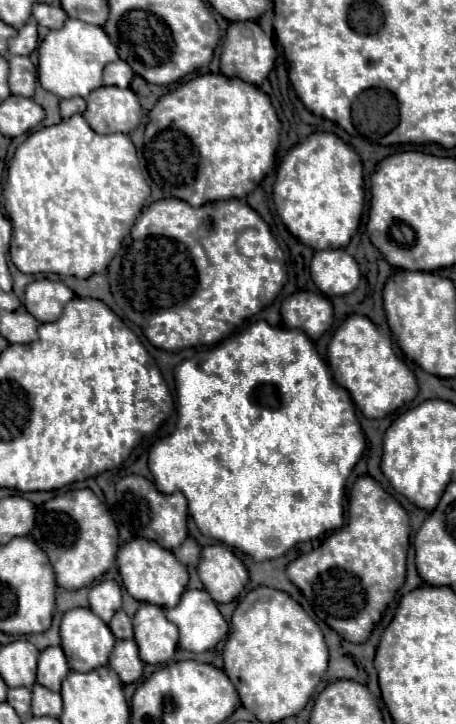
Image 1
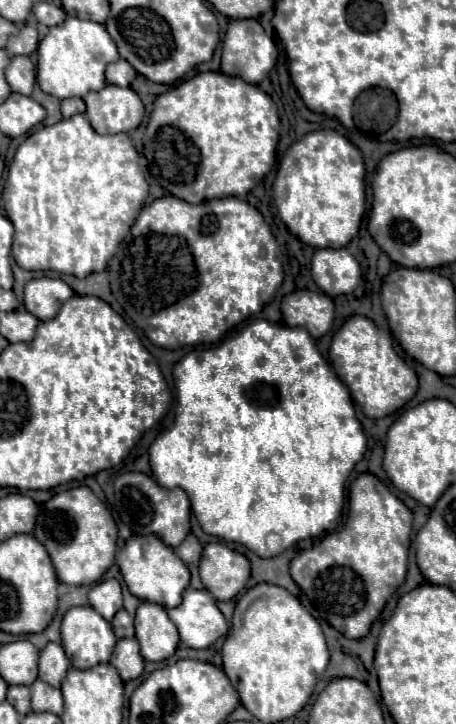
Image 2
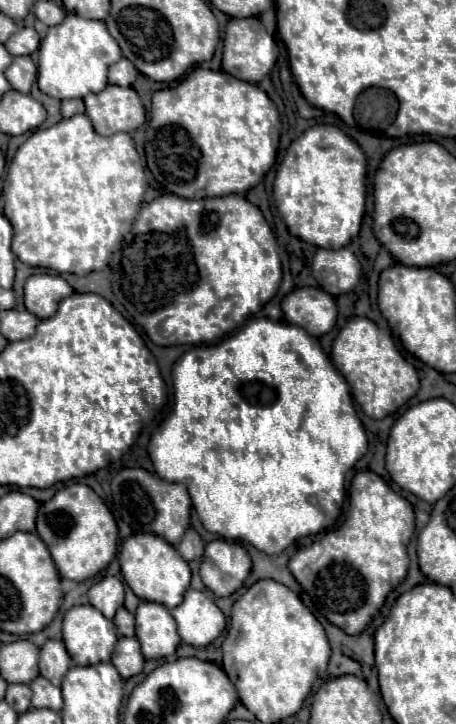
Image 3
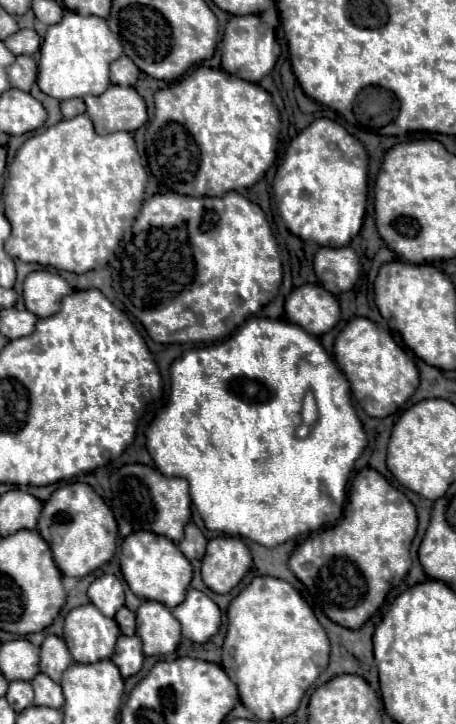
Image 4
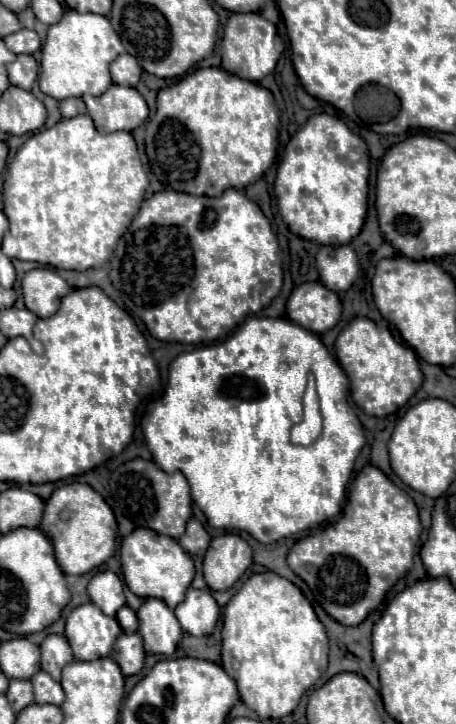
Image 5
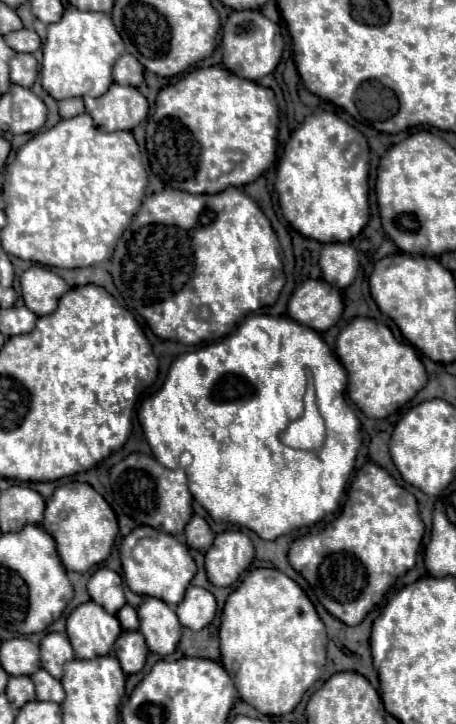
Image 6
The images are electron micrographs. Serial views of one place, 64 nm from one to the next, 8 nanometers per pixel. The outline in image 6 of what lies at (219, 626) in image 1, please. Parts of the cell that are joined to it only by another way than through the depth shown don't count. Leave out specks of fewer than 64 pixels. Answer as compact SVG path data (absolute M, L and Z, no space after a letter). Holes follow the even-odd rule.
M190 586L184 600L178 604L176 614L182 622L182 626L198 632L214 620L214 616L216 616L216 598L212 596L212 592L208 592L204 588Z

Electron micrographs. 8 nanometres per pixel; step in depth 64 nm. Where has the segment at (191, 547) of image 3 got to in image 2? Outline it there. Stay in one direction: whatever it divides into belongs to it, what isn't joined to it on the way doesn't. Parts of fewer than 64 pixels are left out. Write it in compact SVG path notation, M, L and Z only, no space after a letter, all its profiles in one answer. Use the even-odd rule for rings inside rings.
M188 534L184 544L180 544L180 548L176 548L176 554L186 562L186 564L192 564L192 562L198 562L200 556L202 556L202 546L200 542L196 540L194 534Z

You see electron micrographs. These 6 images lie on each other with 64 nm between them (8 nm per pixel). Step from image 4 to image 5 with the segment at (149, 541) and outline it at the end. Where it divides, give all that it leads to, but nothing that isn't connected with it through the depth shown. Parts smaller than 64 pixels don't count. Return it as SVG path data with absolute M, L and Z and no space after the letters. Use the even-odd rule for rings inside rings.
M136 528L122 540L120 562L124 582L136 596L164 600L168 608L176 608L176 604L184 600L184 592L194 578L194 562L180 548L180 544L170 536L156 534L154 530L148 528Z

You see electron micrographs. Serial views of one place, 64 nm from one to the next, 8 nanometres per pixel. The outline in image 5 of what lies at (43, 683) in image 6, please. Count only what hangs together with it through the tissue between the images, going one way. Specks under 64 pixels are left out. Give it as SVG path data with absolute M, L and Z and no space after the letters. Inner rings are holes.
M38 672L32 676L32 686L34 686L34 696L38 704L56 704L60 706L64 702L64 690L60 682L52 680L46 672Z

